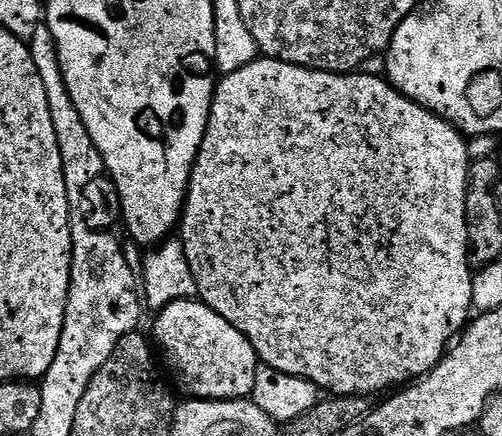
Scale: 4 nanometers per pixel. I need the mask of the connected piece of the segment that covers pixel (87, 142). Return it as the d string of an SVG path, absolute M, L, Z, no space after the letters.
M45 23L36 27L36 32L28 44L33 62L36 63L36 69L40 73L40 79L44 80L44 89L48 92L48 105L52 113L52 123L56 130L56 143L60 147L66 190L72 195L81 194L82 189L88 187L88 183L93 177L103 176L102 156L96 147L96 143L92 143L92 135L88 135L88 127L84 127L83 120L80 119L79 112L76 111L75 104L72 103L71 96L68 95L63 72L60 71L55 40L52 39L52 33Z

